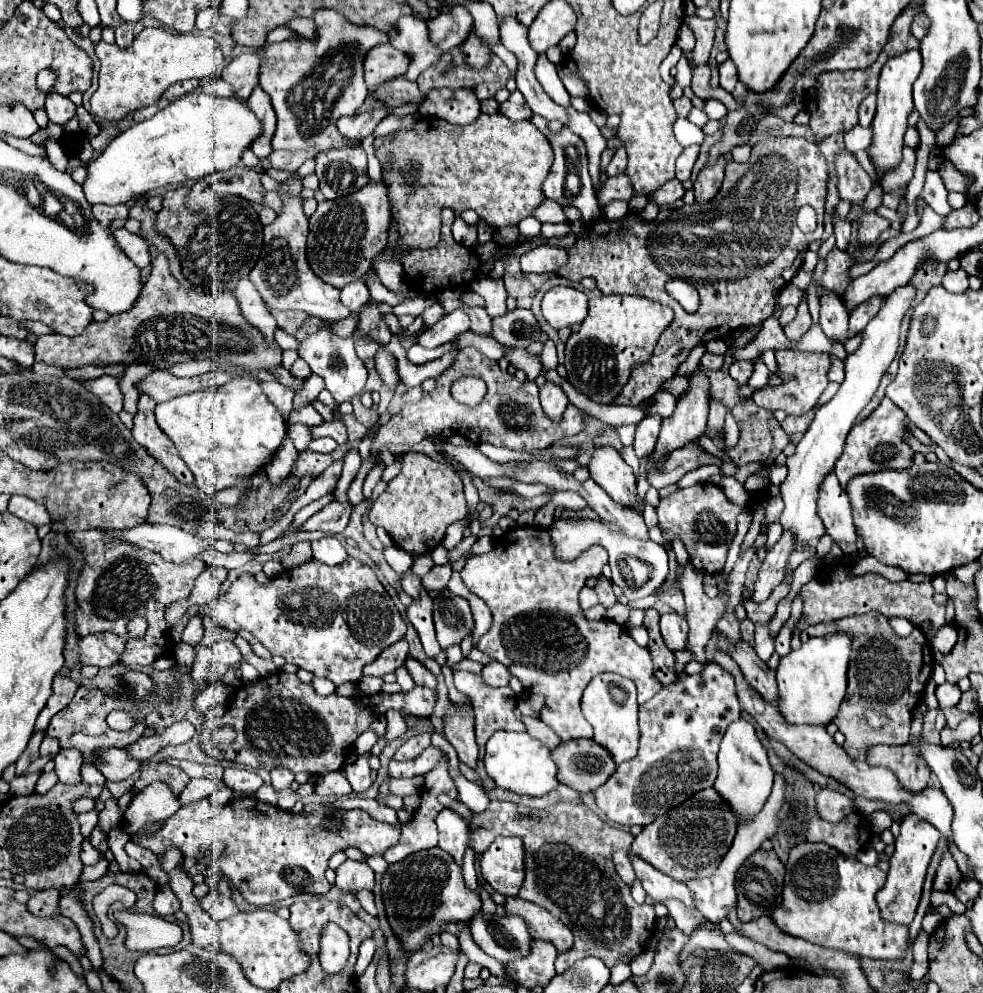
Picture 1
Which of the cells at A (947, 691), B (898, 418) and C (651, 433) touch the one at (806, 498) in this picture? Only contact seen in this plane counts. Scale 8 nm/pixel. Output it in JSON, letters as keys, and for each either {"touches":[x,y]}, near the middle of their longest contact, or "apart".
{"A":"apart","B":{"touches":[844,444]},"C":"apart"}

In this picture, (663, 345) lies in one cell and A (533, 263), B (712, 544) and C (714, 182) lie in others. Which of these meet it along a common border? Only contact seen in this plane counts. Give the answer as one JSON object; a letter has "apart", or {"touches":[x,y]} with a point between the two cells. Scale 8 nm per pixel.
{"A":{"touches":[564,263]},"B":"apart","C":{"touches":[718,191]}}

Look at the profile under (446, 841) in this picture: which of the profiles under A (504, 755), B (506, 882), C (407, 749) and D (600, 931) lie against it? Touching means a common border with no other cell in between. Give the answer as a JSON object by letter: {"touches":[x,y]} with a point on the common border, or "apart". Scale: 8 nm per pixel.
{"A":"apart","B":"apart","C":"apart","D":{"touches":[468,829]}}

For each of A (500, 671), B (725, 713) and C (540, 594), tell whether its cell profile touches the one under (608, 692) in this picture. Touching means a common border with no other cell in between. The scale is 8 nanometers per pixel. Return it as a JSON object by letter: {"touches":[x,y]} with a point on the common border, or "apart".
{"A":"apart","B":{"touches":[638,739]},"C":{"touches":[590,681]}}

